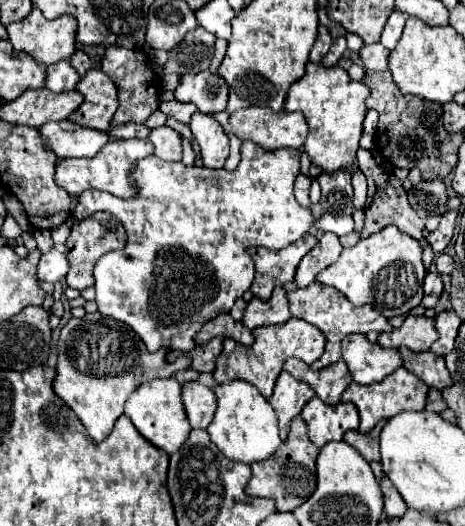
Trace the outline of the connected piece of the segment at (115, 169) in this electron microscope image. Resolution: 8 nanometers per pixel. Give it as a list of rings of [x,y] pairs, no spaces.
[[[130,138],[130,140],[112,140],[108,142],[94,158],[66,158],[58,162],[56,168],[56,184],[60,188],[64,188],[70,196],[80,196],[84,190],[104,190],[110,192],[118,198],[132,198],[136,196],[136,184],[130,178],[130,168],[150,156],[154,152],[152,142],[150,140],[138,140],[138,138]]]

